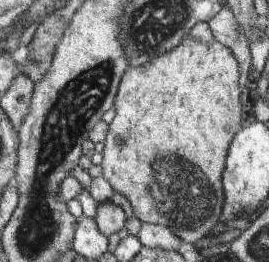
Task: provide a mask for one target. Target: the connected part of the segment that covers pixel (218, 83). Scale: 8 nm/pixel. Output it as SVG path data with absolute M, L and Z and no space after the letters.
M186 35L180 45L150 63L146 77L150 79L142 85L140 71L130 69L126 81L120 83L113 104L116 116L103 141L103 176L116 193L130 201L142 224L167 227L185 243L194 244L202 237L211 237L220 219L225 159L234 136L242 128L238 62L232 51L217 40L206 44Z

